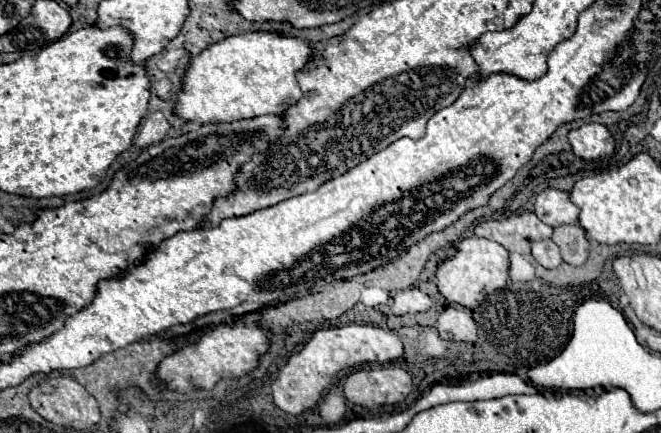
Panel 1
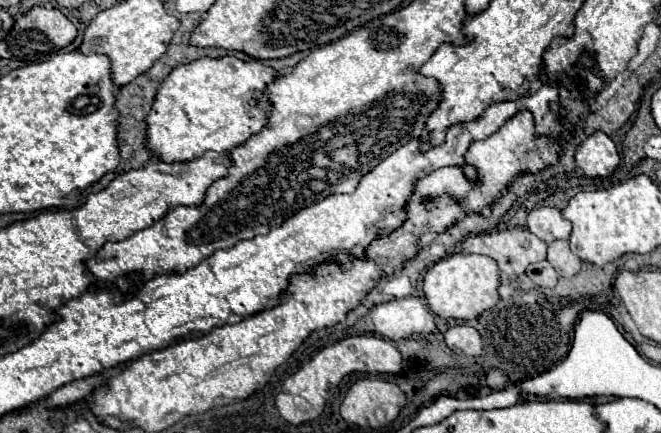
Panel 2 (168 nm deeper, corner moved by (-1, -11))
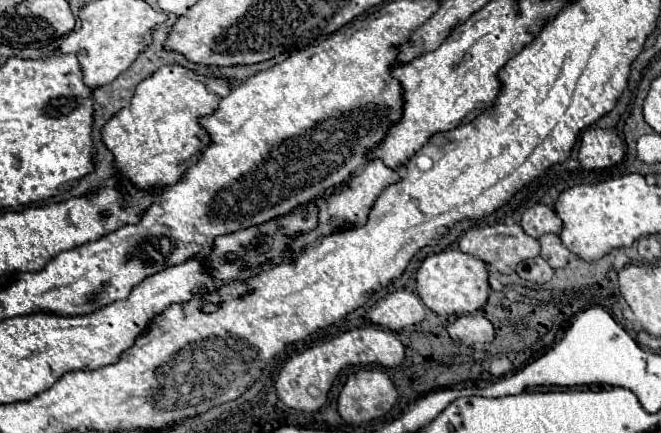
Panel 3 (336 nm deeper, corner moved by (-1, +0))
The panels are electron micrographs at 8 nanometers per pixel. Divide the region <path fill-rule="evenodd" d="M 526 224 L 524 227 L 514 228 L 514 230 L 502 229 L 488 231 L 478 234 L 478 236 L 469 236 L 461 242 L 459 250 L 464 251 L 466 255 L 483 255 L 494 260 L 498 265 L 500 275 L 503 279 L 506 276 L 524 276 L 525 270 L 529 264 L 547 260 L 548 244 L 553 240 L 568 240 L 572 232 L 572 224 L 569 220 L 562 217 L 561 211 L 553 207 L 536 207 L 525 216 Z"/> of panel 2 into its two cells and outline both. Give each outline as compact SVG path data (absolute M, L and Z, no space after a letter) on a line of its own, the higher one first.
M536 207L524 219L524 228L546 244L553 240L568 240L573 228L570 221L562 217L561 211L553 207Z
M521 226L521 229L514 228L514 230L504 230L504 232L500 232L502 229L498 229L488 231L488 234L482 233L478 236L469 236L461 242L459 250L464 251L466 255L488 256L498 265L503 279L506 279L506 276L518 276L518 274L522 277L529 264L547 260L548 244L539 240L538 236L531 234L526 228Z

